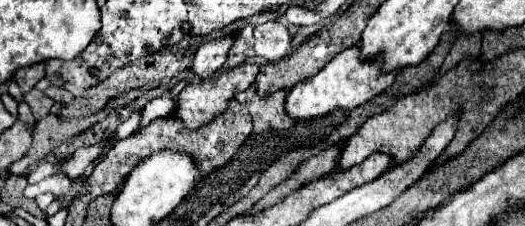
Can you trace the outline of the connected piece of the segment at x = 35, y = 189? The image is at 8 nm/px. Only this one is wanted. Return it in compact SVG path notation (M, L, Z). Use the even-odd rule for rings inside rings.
M62 173L62 175L54 175L54 177L48 177L48 179L42 179L40 183L36 185L28 185L24 195L26 197L36 197L36 195L42 195L42 193L54 193L54 195L64 195L70 187L70 179Z

